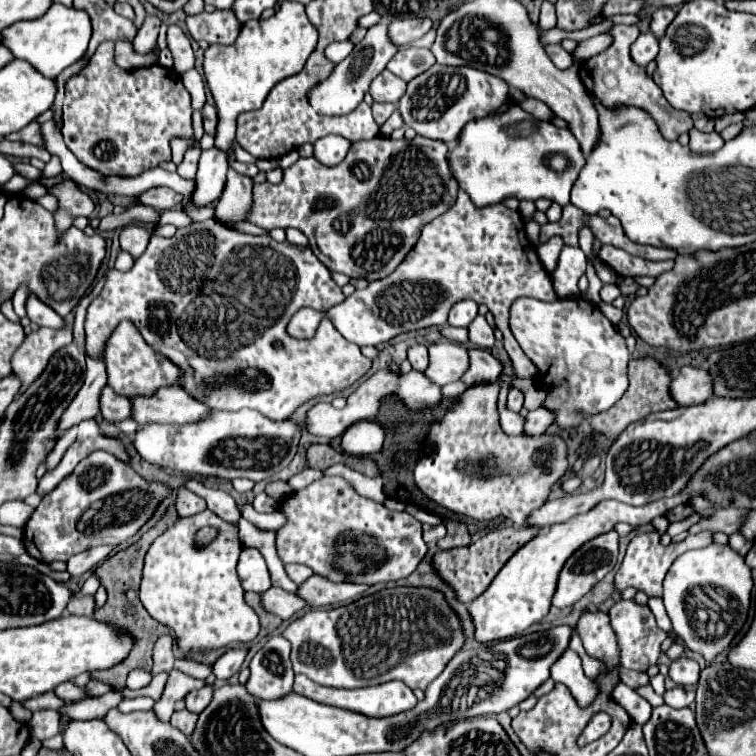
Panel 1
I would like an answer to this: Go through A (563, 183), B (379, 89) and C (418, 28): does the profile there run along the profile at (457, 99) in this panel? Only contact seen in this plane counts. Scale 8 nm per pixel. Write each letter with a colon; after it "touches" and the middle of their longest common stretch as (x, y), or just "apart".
A: touches (471, 120)
B: touches (403, 94)
C: apart

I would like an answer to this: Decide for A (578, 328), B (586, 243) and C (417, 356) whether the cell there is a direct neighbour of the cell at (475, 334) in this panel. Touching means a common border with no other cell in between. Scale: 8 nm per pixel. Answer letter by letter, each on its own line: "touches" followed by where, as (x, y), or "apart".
A: apart
B: apart
C: apart

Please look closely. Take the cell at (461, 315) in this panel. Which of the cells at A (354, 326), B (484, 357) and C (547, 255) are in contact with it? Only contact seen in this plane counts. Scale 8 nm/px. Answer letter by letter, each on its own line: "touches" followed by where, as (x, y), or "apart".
A: touches (457, 302)
B: apart
C: apart

